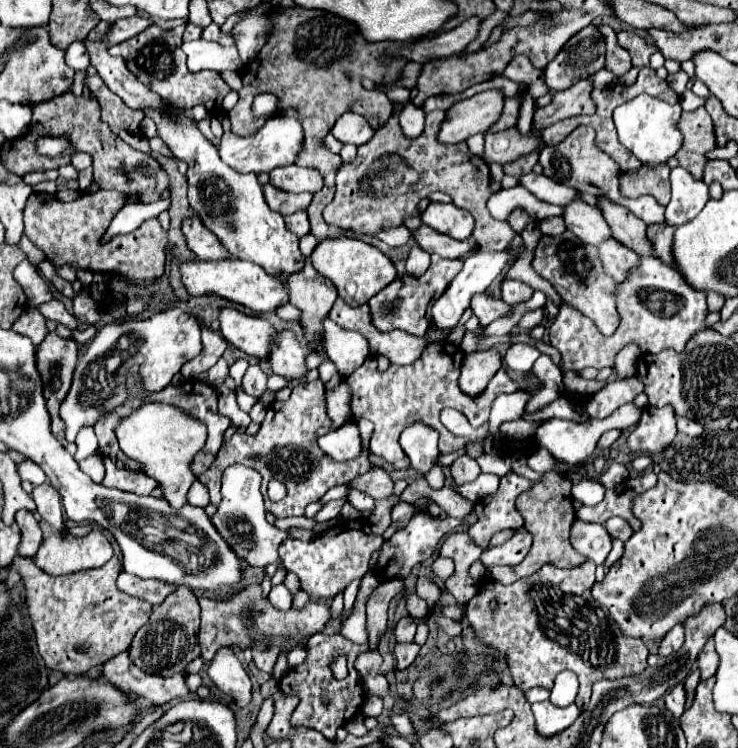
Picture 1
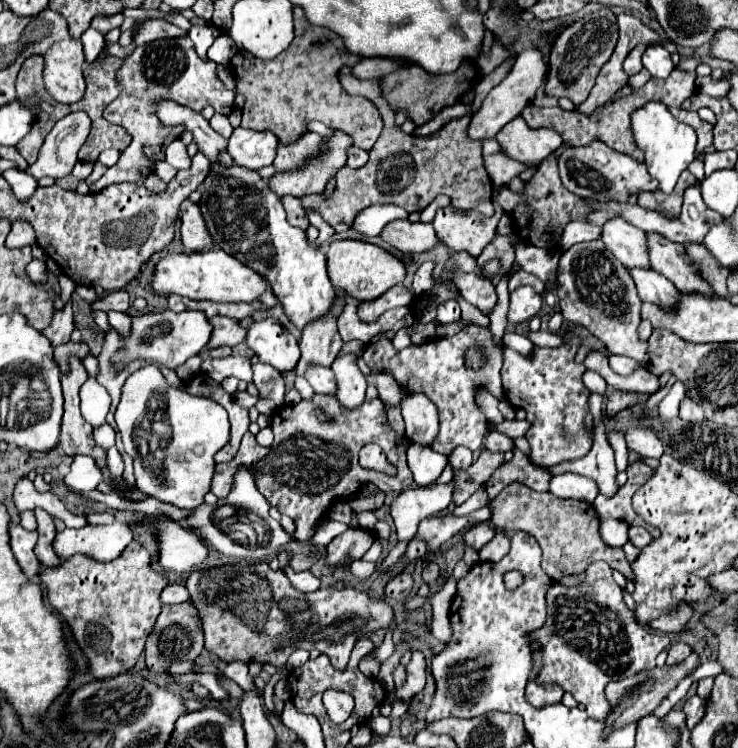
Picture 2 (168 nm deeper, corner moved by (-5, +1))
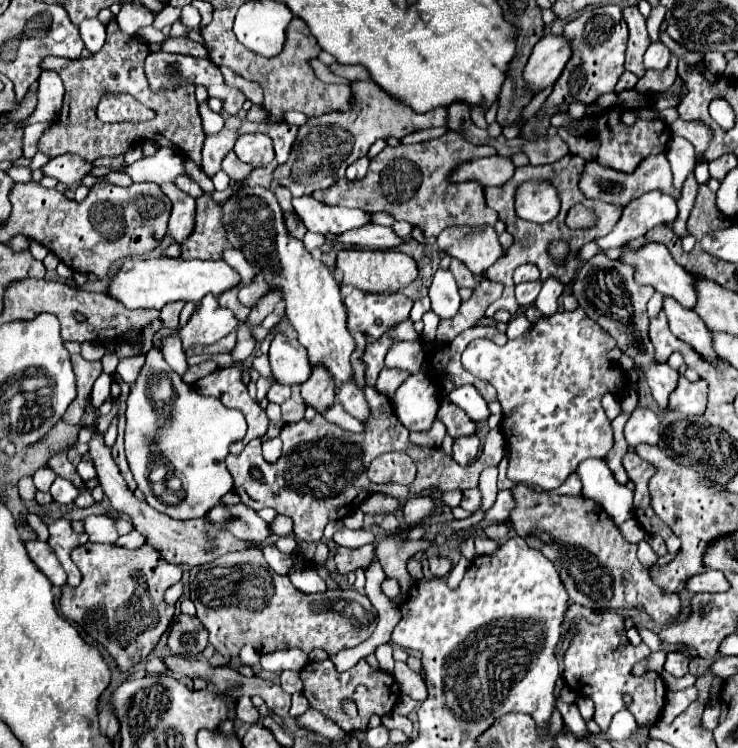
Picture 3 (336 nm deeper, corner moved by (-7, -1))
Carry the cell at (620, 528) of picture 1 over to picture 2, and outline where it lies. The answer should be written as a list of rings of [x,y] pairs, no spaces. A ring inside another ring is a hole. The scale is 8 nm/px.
[[[630,528],[630,530],[628,530],[628,536],[630,536],[630,542],[632,542],[636,548],[644,548],[646,544],[652,542],[652,536],[646,532],[646,528]]]

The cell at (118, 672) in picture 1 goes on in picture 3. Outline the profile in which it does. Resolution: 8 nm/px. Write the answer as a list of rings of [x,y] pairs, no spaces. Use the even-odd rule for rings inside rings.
[[[248,696],[238,698],[236,714],[238,714],[238,718],[240,718],[242,722],[248,722],[248,724],[260,724],[260,712],[256,710],[256,706],[250,702]]]

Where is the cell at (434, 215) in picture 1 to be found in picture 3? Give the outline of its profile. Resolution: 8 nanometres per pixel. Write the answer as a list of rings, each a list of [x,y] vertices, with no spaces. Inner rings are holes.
[[[452,226],[438,236],[438,246],[452,258],[464,262],[474,276],[482,276],[502,254],[498,234],[494,228]]]

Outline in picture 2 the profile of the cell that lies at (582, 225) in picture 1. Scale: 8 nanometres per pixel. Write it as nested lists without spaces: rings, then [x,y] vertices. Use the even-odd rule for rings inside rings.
[[[612,218],[602,226],[600,240],[626,268],[650,268],[646,254],[646,234],[630,226],[624,218]]]

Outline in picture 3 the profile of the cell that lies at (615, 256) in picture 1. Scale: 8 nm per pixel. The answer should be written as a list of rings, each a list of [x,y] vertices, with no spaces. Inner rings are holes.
[[[664,298],[664,312],[676,338],[692,346],[694,352],[698,352],[704,360],[718,364],[720,358],[712,346],[712,332],[706,328],[706,324],[696,312],[682,308],[678,302],[674,302],[674,298]]]

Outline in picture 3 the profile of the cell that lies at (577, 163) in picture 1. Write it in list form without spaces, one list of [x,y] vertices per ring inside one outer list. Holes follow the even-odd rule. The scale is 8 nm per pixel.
[[[656,154],[656,156],[646,158],[632,174],[604,168],[596,160],[592,160],[584,168],[584,174],[580,178],[580,190],[590,200],[602,200],[602,202],[612,202],[612,204],[620,204],[620,206],[626,206],[626,204],[630,204],[630,200],[634,200],[646,192],[652,192],[652,190],[666,192],[666,194],[674,196],[676,200],[680,198],[680,190],[676,190],[672,184],[672,170],[670,170],[670,162],[668,162],[666,154]]]

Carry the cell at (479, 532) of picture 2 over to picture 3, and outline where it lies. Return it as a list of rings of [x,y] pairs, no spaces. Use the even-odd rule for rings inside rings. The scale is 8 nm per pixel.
[[[496,522],[496,524],[488,526],[484,532],[486,532],[488,538],[492,538],[492,540],[500,540],[500,538],[506,538],[506,536],[508,536],[510,526],[508,526],[508,522]]]

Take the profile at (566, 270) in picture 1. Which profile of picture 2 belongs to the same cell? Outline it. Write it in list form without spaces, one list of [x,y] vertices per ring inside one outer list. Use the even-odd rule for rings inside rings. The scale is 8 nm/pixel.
[[[600,240],[582,242],[582,250],[564,250],[558,262],[556,296],[564,320],[586,326],[610,354],[624,354],[634,358],[642,368],[648,368],[646,342],[638,340],[640,304],[636,286],[628,270],[610,256],[610,250]]]

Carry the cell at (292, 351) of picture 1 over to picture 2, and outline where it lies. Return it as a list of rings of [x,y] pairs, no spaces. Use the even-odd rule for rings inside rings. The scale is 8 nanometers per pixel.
[[[322,366],[306,368],[304,378],[310,382],[314,392],[320,392],[320,394],[334,394],[336,392],[334,374],[332,374],[330,368],[322,368]]]

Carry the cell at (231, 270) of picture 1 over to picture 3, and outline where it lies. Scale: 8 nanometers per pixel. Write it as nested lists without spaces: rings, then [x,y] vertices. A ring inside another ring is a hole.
[[[126,258],[108,288],[106,296],[122,302],[128,310],[136,308],[156,308],[160,310],[168,302],[194,300],[200,302],[206,294],[220,296],[228,288],[240,284],[238,272],[234,272],[224,260],[184,260],[184,258]]]

